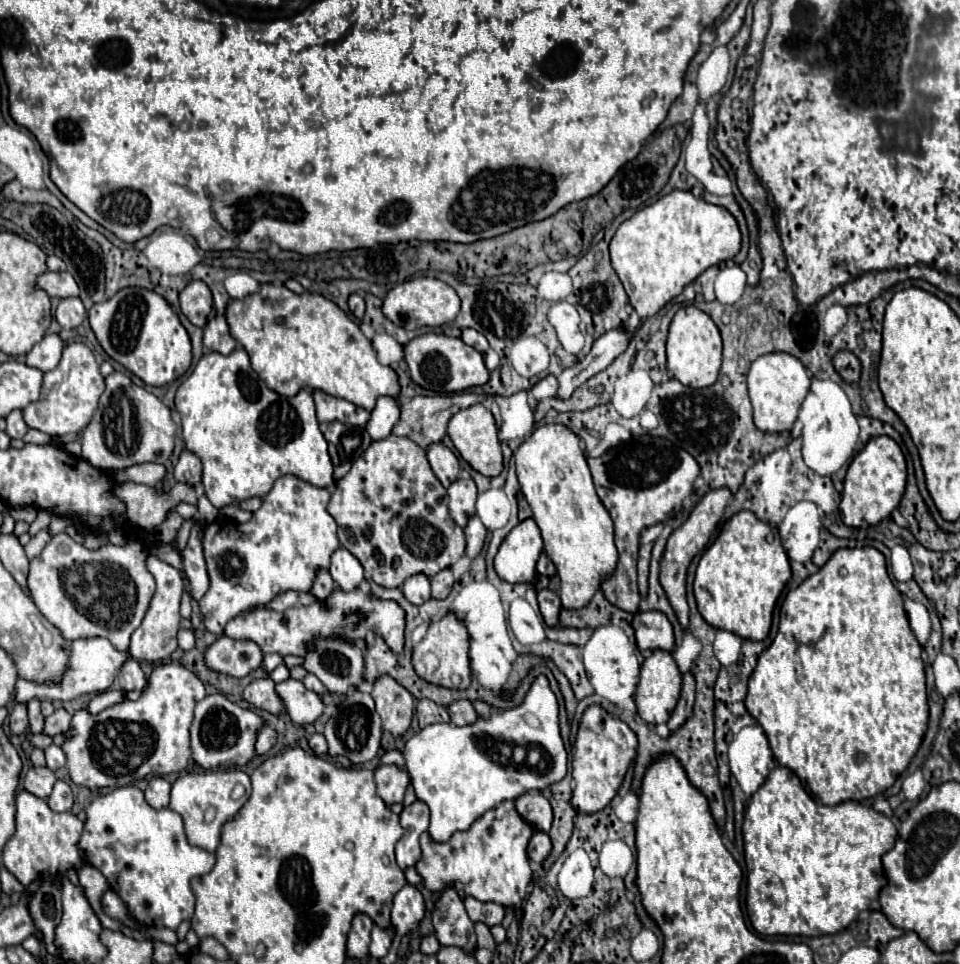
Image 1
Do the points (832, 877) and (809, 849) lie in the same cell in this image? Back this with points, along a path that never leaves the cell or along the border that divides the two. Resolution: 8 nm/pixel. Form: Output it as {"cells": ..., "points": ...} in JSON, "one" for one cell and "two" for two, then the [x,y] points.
{"cells":"one","points":[[817,865]]}

